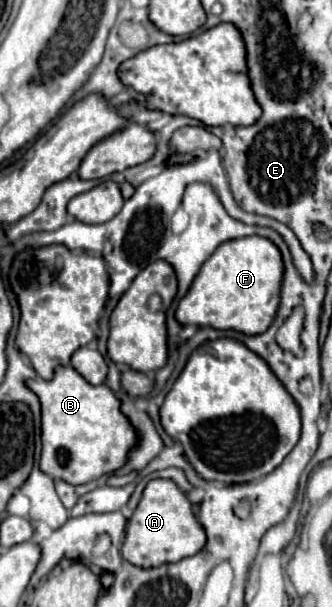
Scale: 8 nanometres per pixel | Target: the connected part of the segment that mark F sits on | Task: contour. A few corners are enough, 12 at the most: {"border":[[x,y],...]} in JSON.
{"border":[[266,237],[222,243],[176,319],[246,335],[278,311],[284,263]]}

